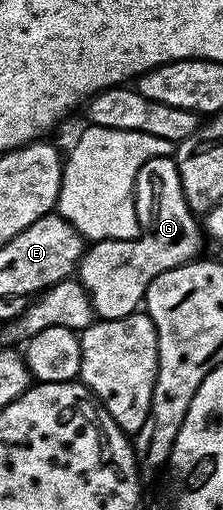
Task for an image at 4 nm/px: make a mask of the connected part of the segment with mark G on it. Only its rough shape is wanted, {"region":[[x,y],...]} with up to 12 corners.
{"region":[[173,157],[134,185],[138,237],[95,242],[76,277],[120,320],[201,255],[204,226]]}

